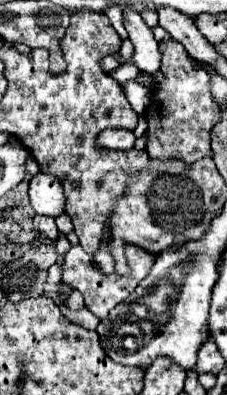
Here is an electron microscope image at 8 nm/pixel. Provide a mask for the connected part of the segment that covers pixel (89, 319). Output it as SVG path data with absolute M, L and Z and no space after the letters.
M60 305L60 310L72 323L76 323L76 325L80 325L88 330L96 330L100 323L100 320L86 308L71 311L70 309L66 309L63 305Z

